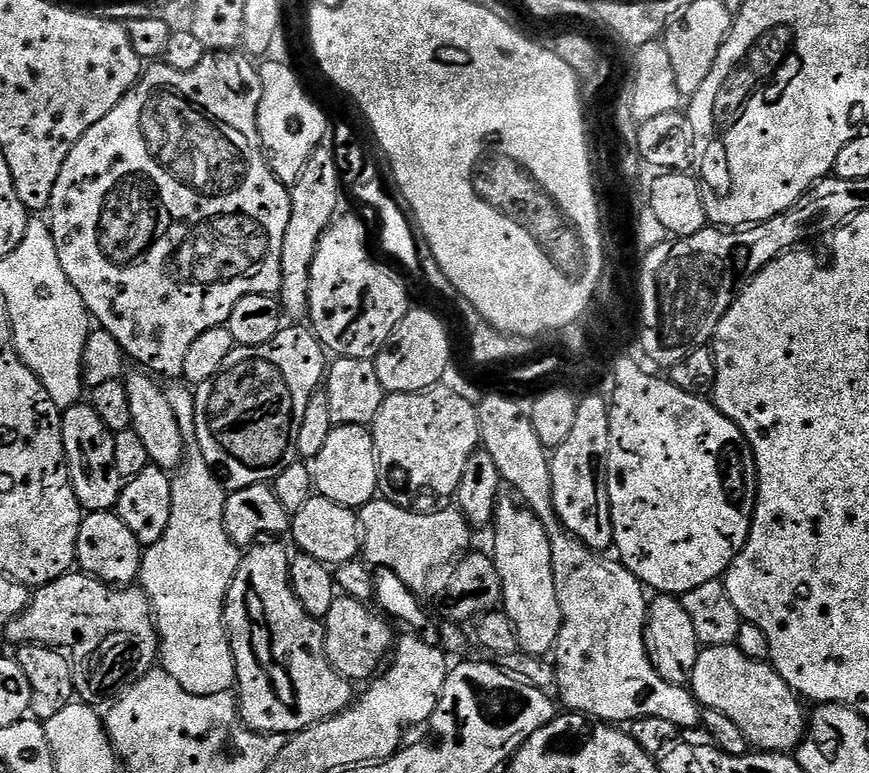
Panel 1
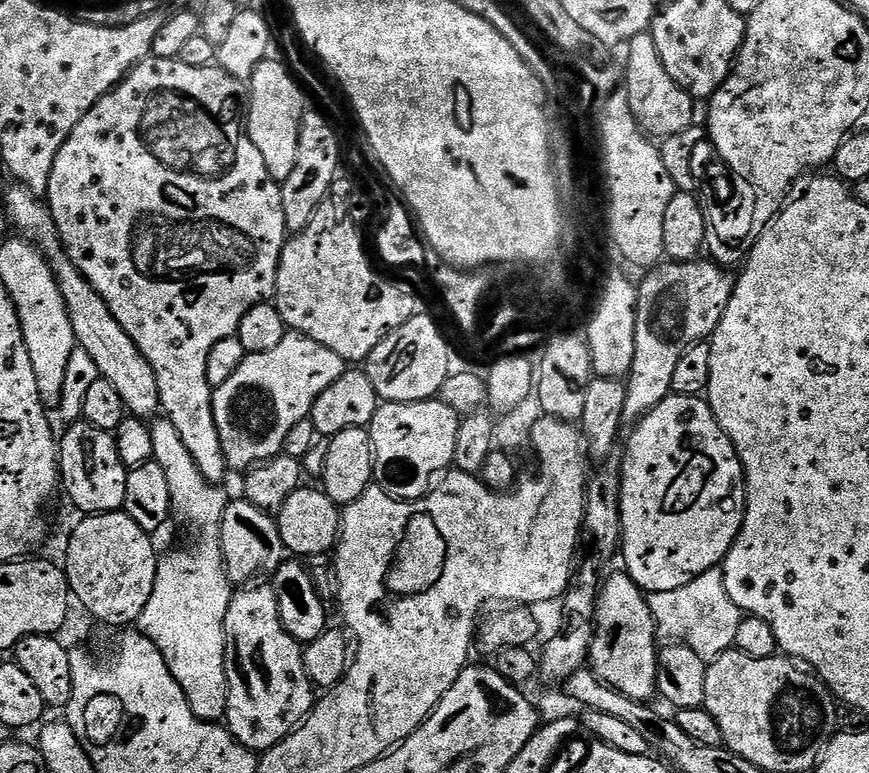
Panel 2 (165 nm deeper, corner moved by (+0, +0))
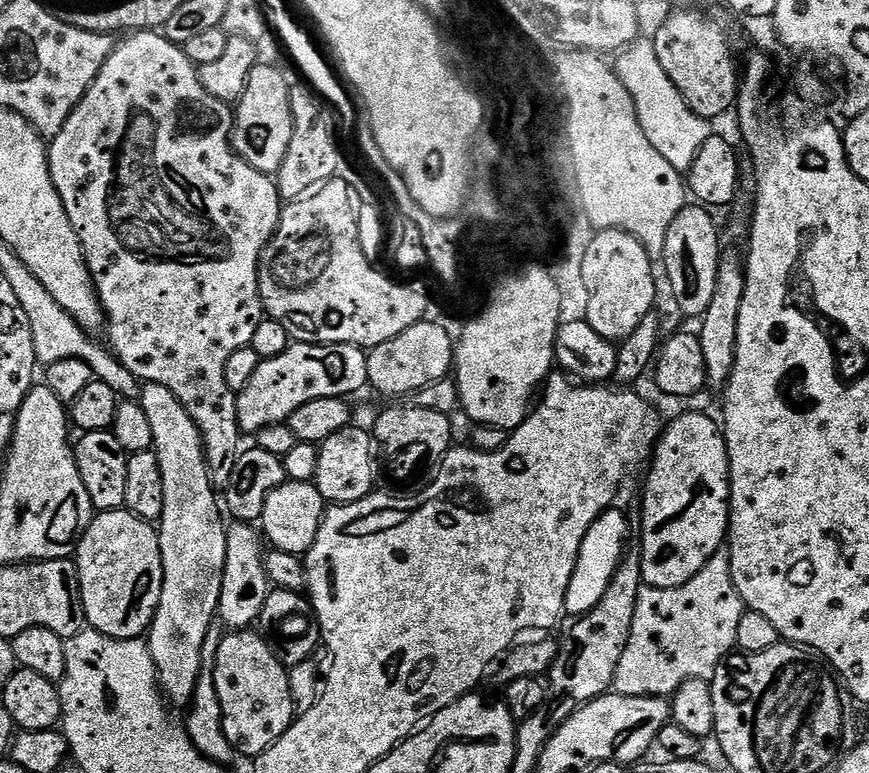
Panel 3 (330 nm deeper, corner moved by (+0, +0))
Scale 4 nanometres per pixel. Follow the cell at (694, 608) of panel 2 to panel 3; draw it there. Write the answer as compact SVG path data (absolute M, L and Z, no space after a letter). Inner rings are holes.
M727 547L719 548L710 558L710 562L706 562L706 566L702 566L702 570L698 570L698 574L694 574L694 578L690 578L690 582L686 582L682 586L674 586L673 588L640 587L638 590L638 606L634 606L634 626L630 626L630 642L626 642L626 650L622 650L622 658L618 658L618 670L614 670L611 691L617 696L659 696L661 698L670 698L679 690L682 682L687 680L711 681L729 653L736 648L738 622L742 622L742 614L745 610L744 600L734 586L734 578L730 570L730 554Z

